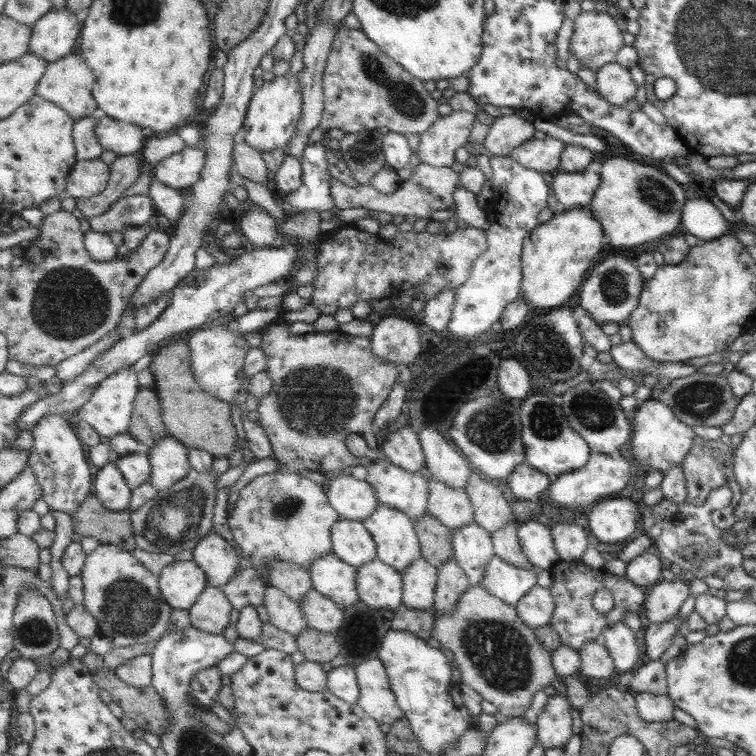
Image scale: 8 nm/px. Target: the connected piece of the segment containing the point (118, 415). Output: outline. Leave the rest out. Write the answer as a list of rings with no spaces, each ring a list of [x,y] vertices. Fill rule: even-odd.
[[[127,366],[121,371],[105,378],[99,382],[97,388],[94,388],[91,398],[84,404],[84,407],[78,411],[77,418],[91,423],[91,426],[109,439],[118,434],[128,432],[132,424],[132,414],[136,408],[136,398],[142,387],[137,382],[137,372]]]

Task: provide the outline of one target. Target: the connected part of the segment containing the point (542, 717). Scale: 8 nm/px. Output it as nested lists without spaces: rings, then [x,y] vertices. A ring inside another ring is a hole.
[[[559,693],[551,694],[537,716],[536,739],[543,750],[565,746],[573,735],[570,706]]]

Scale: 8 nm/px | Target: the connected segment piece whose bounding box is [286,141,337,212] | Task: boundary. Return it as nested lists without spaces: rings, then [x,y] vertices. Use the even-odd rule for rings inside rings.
[[[323,141],[310,143],[305,149],[302,158],[301,188],[287,193],[286,200],[299,211],[304,210],[331,210],[336,202],[332,197],[332,178],[327,164],[327,148]]]

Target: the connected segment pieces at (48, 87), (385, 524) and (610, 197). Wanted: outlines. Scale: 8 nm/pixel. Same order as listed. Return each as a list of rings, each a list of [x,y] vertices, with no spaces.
[[[69,53],[55,62],[48,63],[48,69],[40,80],[40,84],[37,85],[36,94],[68,110],[77,122],[82,118],[99,113],[98,104],[93,94],[96,82],[96,72],[88,65],[85,58],[81,54]]]
[[[381,503],[364,525],[377,541],[378,557],[401,573],[422,556],[415,522],[395,507]]]
[[[609,158],[601,164],[600,183],[597,185],[587,209],[601,226],[603,235],[609,238],[613,247],[637,246],[659,238],[659,234],[669,234],[679,226],[679,212],[685,202],[683,190],[677,182],[665,176],[655,164],[637,164],[627,158]]]

